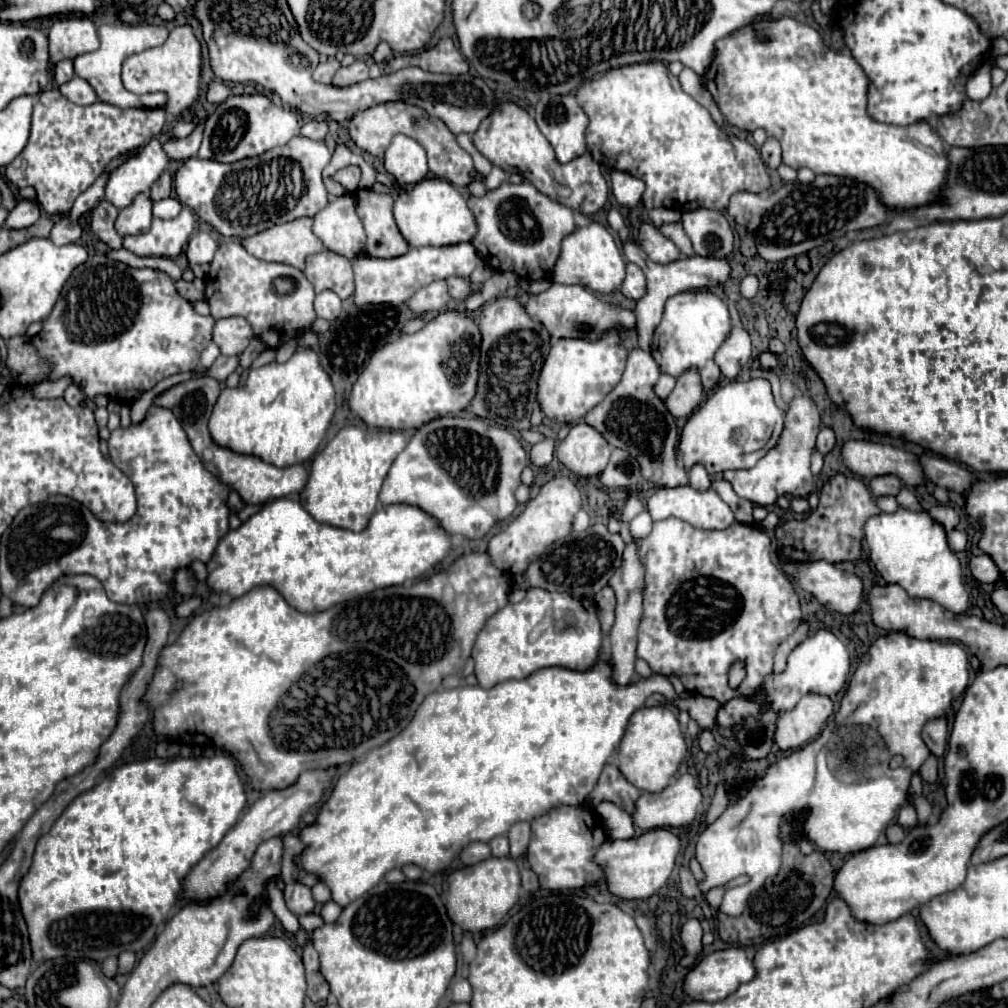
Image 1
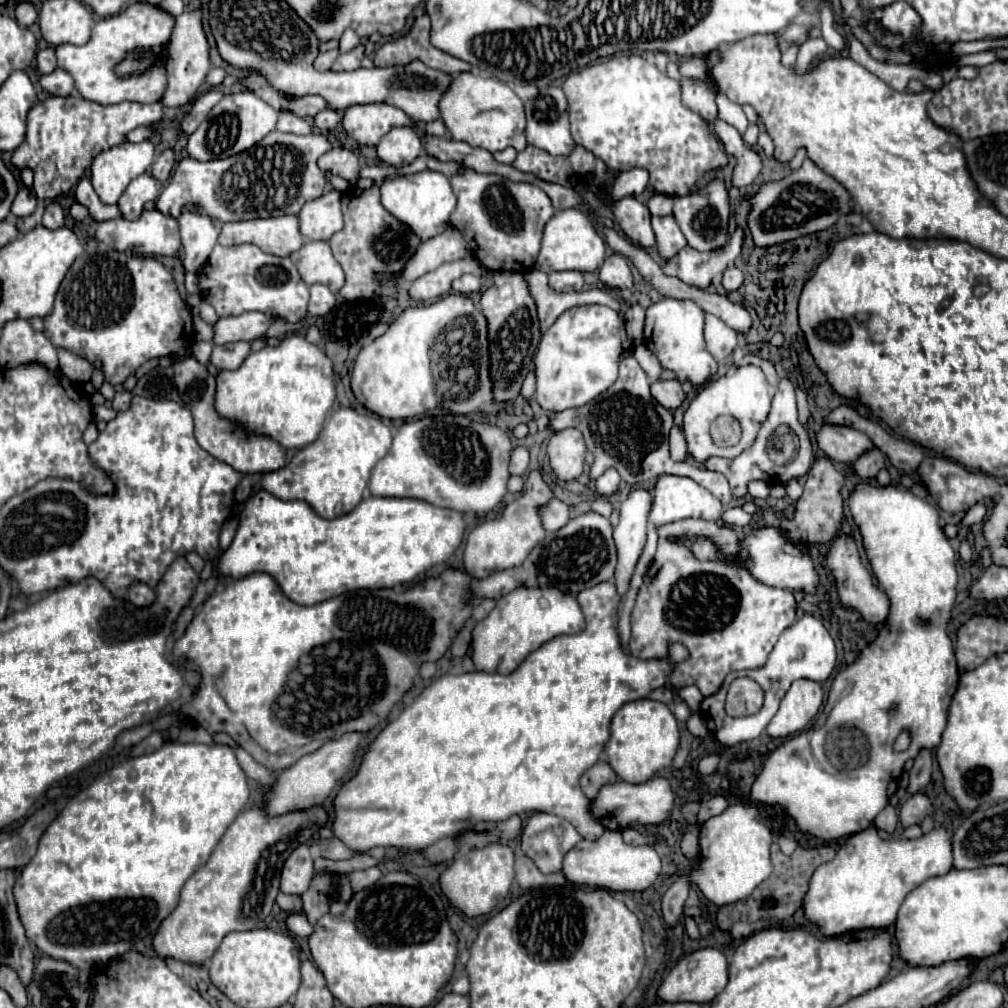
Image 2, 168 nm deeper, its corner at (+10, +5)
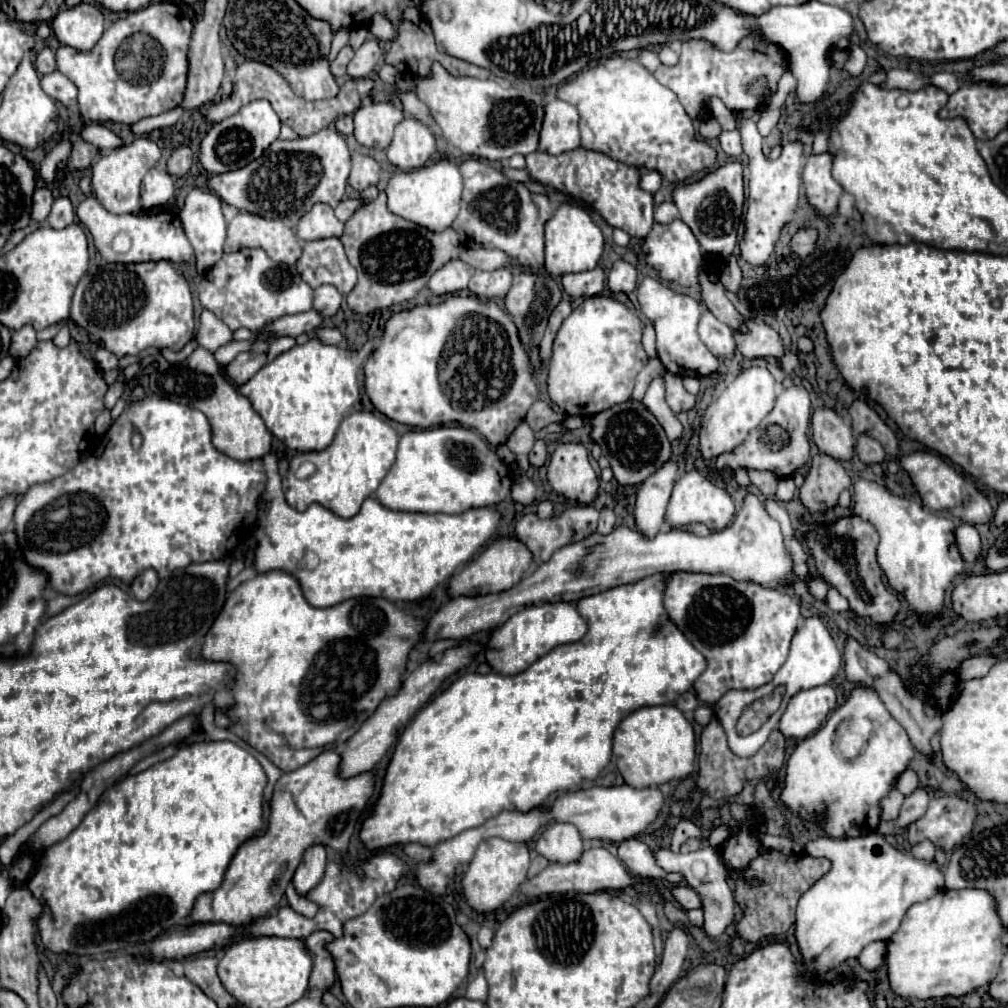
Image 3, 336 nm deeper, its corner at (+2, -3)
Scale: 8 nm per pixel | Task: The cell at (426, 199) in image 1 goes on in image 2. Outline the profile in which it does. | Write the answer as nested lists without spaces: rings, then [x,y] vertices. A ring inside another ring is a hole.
[[[423,170],[409,176],[387,178],[381,184],[381,204],[401,222],[405,222],[421,240],[429,240],[445,228],[449,228],[449,214],[453,212],[457,198],[451,190],[449,178],[435,170]]]

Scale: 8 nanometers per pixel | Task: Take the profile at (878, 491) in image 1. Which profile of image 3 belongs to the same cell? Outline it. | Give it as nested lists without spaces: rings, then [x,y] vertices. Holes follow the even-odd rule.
[[[861,434],[861,436],[857,436],[857,456],[861,458],[861,462],[865,466],[881,464],[885,460],[885,450],[881,448],[881,444],[877,440]]]

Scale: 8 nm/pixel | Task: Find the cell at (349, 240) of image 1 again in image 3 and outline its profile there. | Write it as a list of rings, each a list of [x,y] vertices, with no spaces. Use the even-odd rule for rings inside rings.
[[[315,204],[297,224],[297,238],[303,242],[321,240],[321,238],[339,238],[345,224],[333,214],[333,208],[327,204]]]

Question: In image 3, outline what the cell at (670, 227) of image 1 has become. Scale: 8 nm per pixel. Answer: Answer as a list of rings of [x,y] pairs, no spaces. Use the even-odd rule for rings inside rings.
[[[673,220],[671,224],[655,224],[653,232],[643,242],[643,250],[645,250],[645,260],[659,272],[663,280],[681,286],[697,284],[697,272],[705,266],[705,256],[701,254],[699,242],[695,240],[689,226],[681,220]]]

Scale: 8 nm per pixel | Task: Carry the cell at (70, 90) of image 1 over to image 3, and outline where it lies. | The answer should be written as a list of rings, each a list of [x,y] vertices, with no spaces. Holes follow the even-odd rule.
[[[57,70],[41,78],[41,88],[47,96],[59,100],[65,106],[69,106],[77,98],[77,86]]]

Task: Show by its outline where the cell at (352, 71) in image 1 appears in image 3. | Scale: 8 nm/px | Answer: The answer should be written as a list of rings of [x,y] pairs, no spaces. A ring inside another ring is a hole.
[[[367,40],[353,56],[353,60],[349,62],[347,66],[347,76],[353,78],[353,80],[361,80],[361,78],[367,78],[375,66],[379,64],[381,60],[381,48],[377,44],[377,40]]]

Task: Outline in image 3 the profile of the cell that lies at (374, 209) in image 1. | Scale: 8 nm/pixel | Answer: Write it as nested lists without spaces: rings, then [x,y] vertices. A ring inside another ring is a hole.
[[[379,192],[379,198],[373,202],[365,202],[357,208],[357,212],[345,222],[345,232],[341,234],[341,244],[345,248],[345,254],[351,262],[351,266],[357,270],[357,284],[355,288],[349,292],[347,296],[347,304],[353,312],[359,314],[369,314],[375,310],[383,310],[389,306],[397,306],[403,304],[407,300],[413,300],[417,296],[417,292],[429,282],[431,274],[431,240],[435,242],[435,248],[439,244],[439,248],[445,252],[445,248],[449,246],[449,242],[457,242],[461,246],[461,242],[457,240],[457,232],[453,232],[453,228],[447,228],[445,232],[431,232],[423,226],[417,226],[409,220],[403,220],[401,216],[395,216],[389,212],[387,202],[385,202],[385,192]]]

